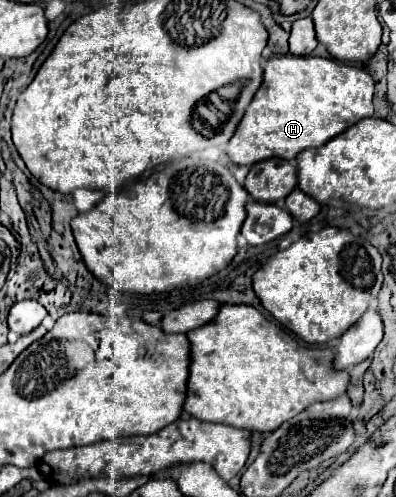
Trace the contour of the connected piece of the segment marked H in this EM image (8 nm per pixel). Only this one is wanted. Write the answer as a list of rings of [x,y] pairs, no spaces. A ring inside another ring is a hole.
[[[314,55],[268,59],[264,63],[262,85],[236,127],[234,137],[228,141],[226,153],[232,163],[244,167],[270,157],[294,161],[300,151],[320,147],[360,119],[372,117],[372,95],[374,79],[358,67]]]

